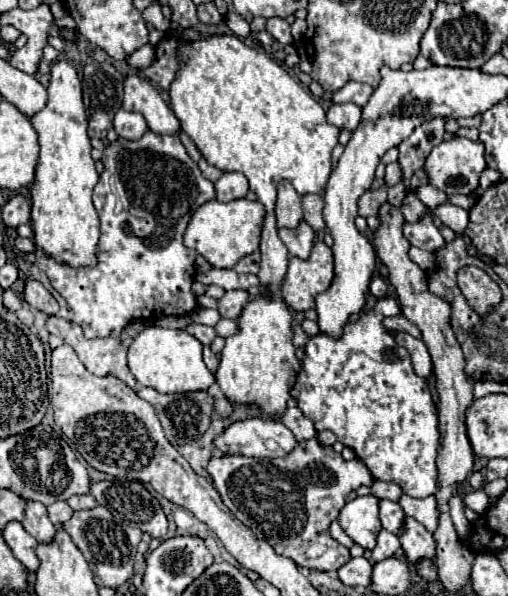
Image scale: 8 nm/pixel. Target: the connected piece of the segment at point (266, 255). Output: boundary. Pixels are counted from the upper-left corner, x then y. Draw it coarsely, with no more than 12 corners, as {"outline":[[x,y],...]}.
{"outline":[[235,35],[189,41],[169,91],[211,165],[265,207],[263,291],[289,265],[277,185],[323,193],[339,129]]}

